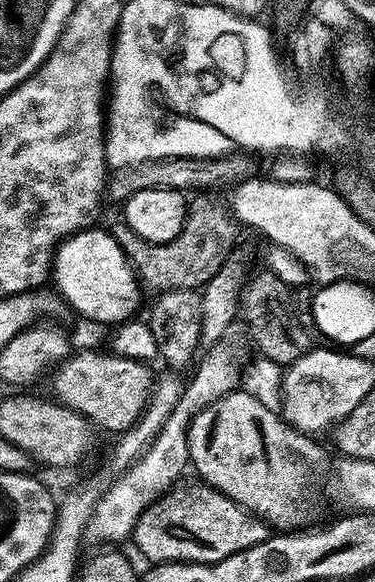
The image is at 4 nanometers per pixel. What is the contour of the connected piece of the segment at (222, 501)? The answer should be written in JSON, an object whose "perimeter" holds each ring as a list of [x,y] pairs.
{"perimeter":[[[198,485],[193,491],[183,491],[180,495],[168,494],[159,502],[148,507],[147,511],[136,522],[133,544],[148,559],[148,564],[161,563],[220,563],[245,549],[253,549],[267,539],[272,538],[272,528],[262,519],[256,519],[249,511],[237,506],[232,499],[227,499],[206,485]]]}

